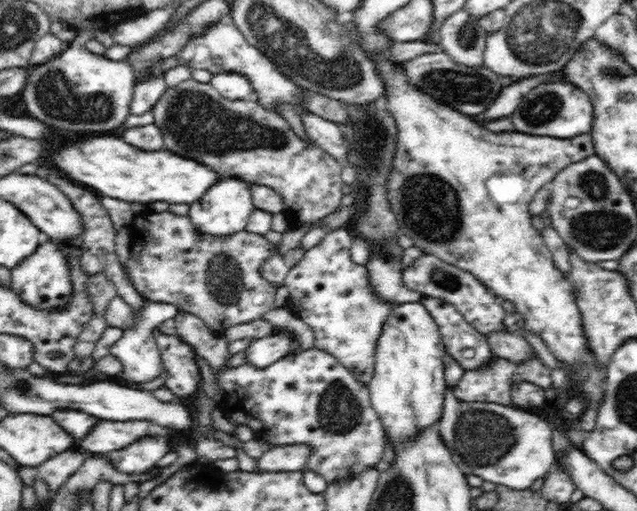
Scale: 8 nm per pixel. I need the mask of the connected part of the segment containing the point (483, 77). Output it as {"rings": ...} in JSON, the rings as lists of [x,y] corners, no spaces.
{"rings":[[[443,50],[421,54],[413,60],[402,62],[402,69],[409,84],[422,90],[431,98],[469,116],[481,114],[486,110],[503,88],[499,83],[501,76],[489,70],[486,65],[481,66],[479,70],[475,70],[470,66],[457,64]]]}

